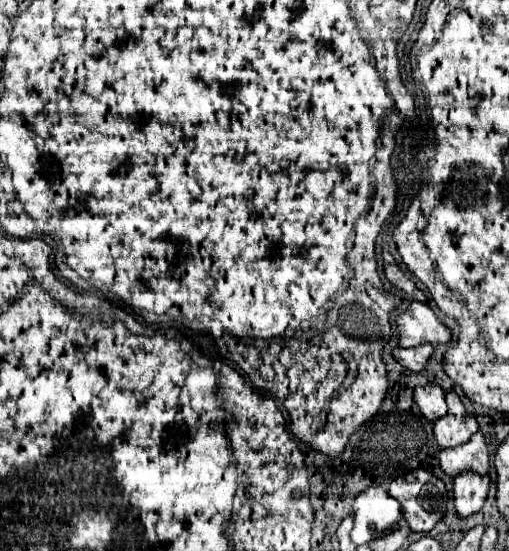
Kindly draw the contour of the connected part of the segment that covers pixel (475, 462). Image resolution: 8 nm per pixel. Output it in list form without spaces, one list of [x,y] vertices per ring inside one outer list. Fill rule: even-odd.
[[[478,431],[472,435],[472,439],[458,447],[446,447],[438,451],[438,467],[448,473],[450,477],[456,477],[464,471],[476,471],[480,475],[486,475],[490,469],[490,457],[488,457],[488,445],[484,435]]]

